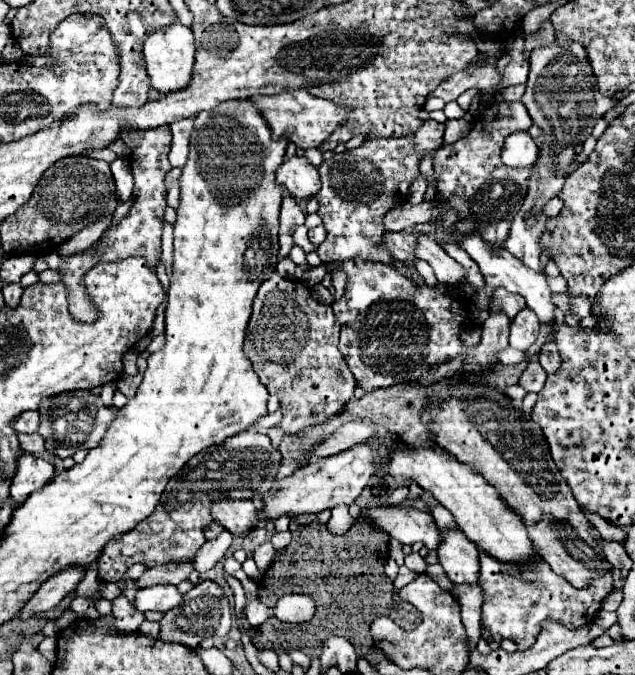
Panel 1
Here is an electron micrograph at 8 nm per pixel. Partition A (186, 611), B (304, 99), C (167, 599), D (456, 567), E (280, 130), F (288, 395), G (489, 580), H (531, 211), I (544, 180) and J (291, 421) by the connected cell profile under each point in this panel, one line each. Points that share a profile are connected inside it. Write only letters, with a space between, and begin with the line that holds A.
A
B E
C
D
F J
G
H I

